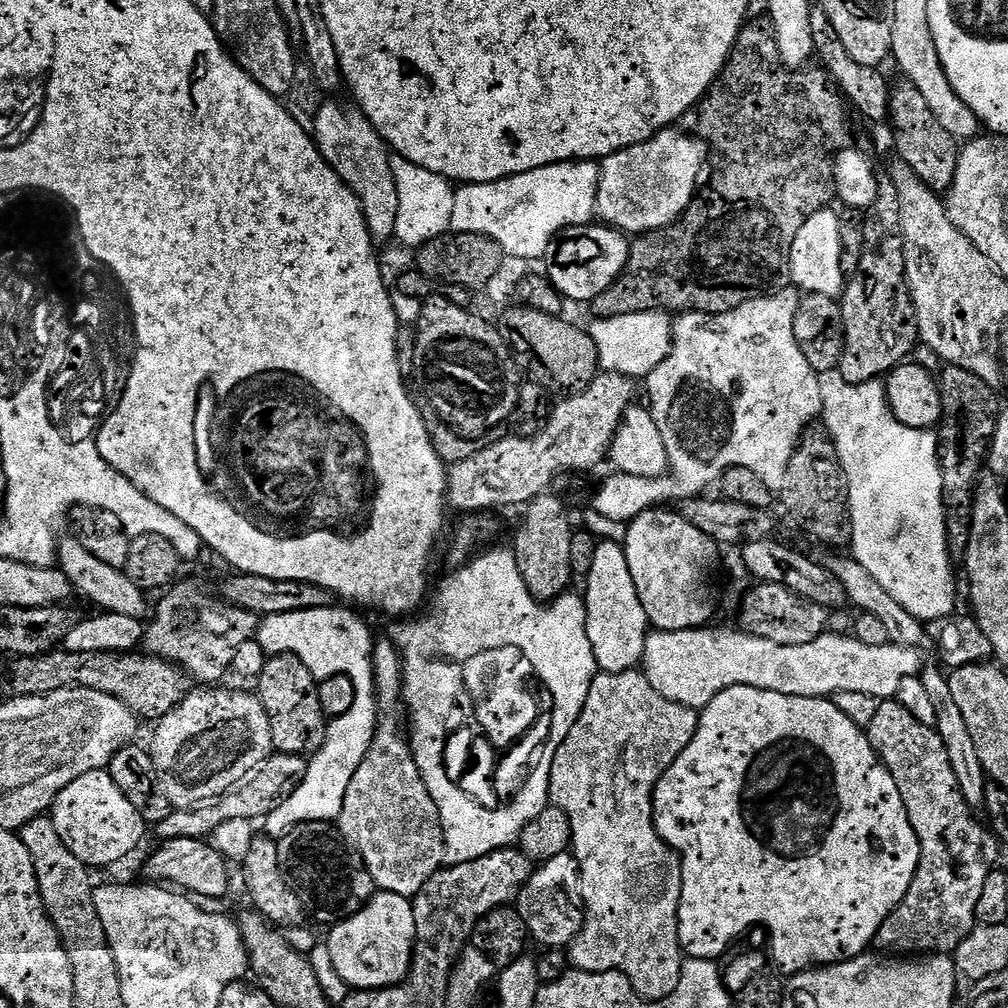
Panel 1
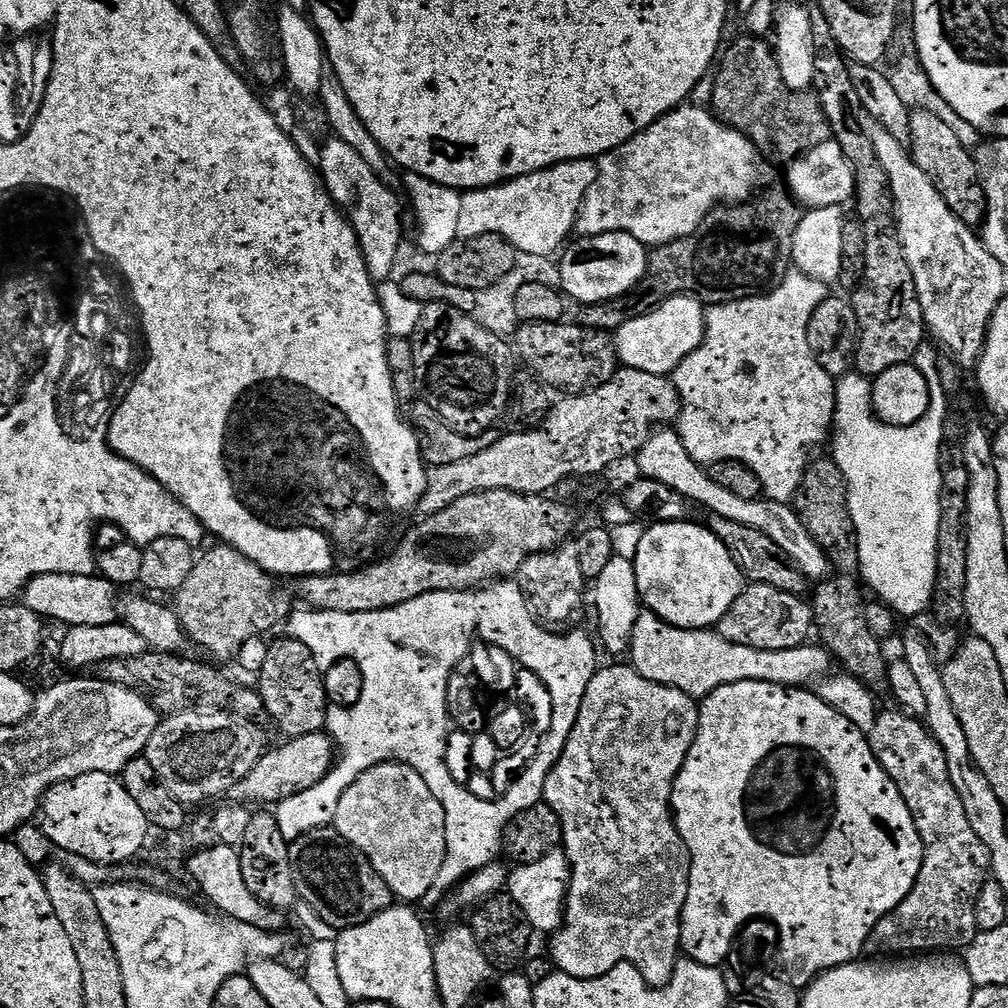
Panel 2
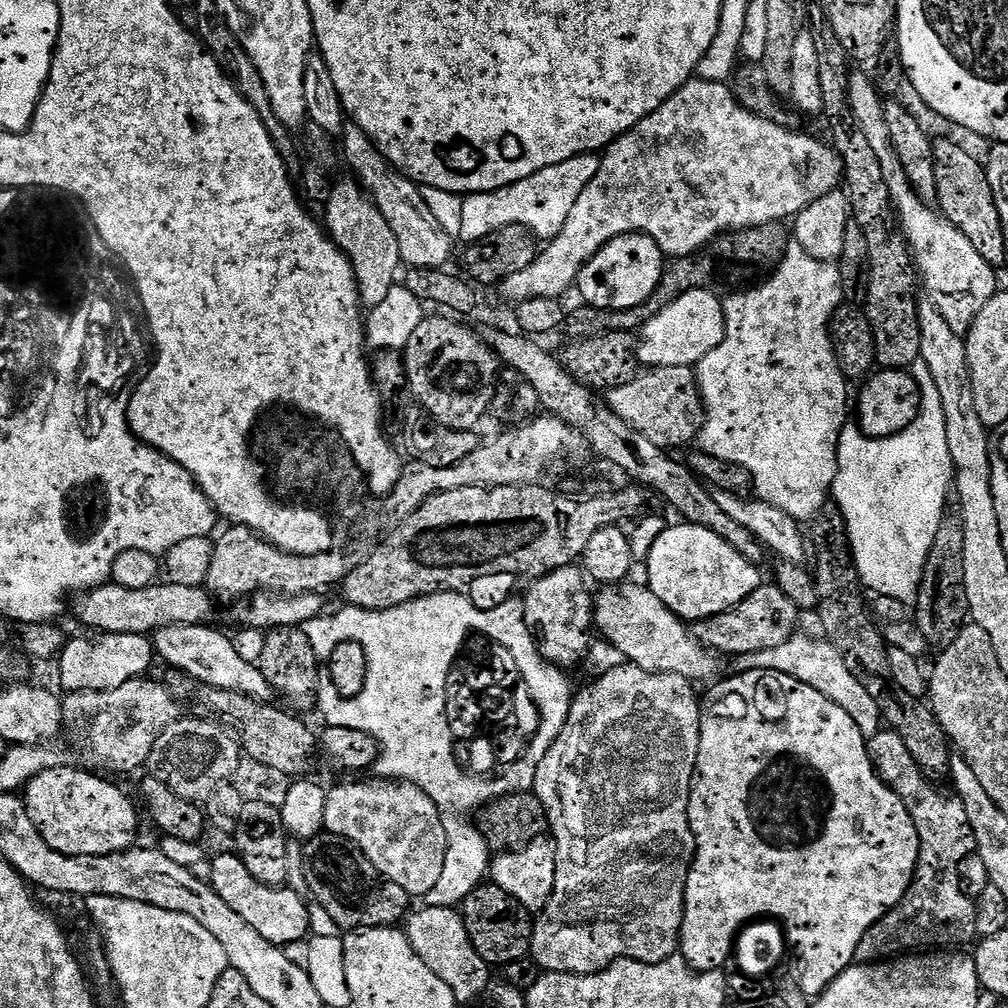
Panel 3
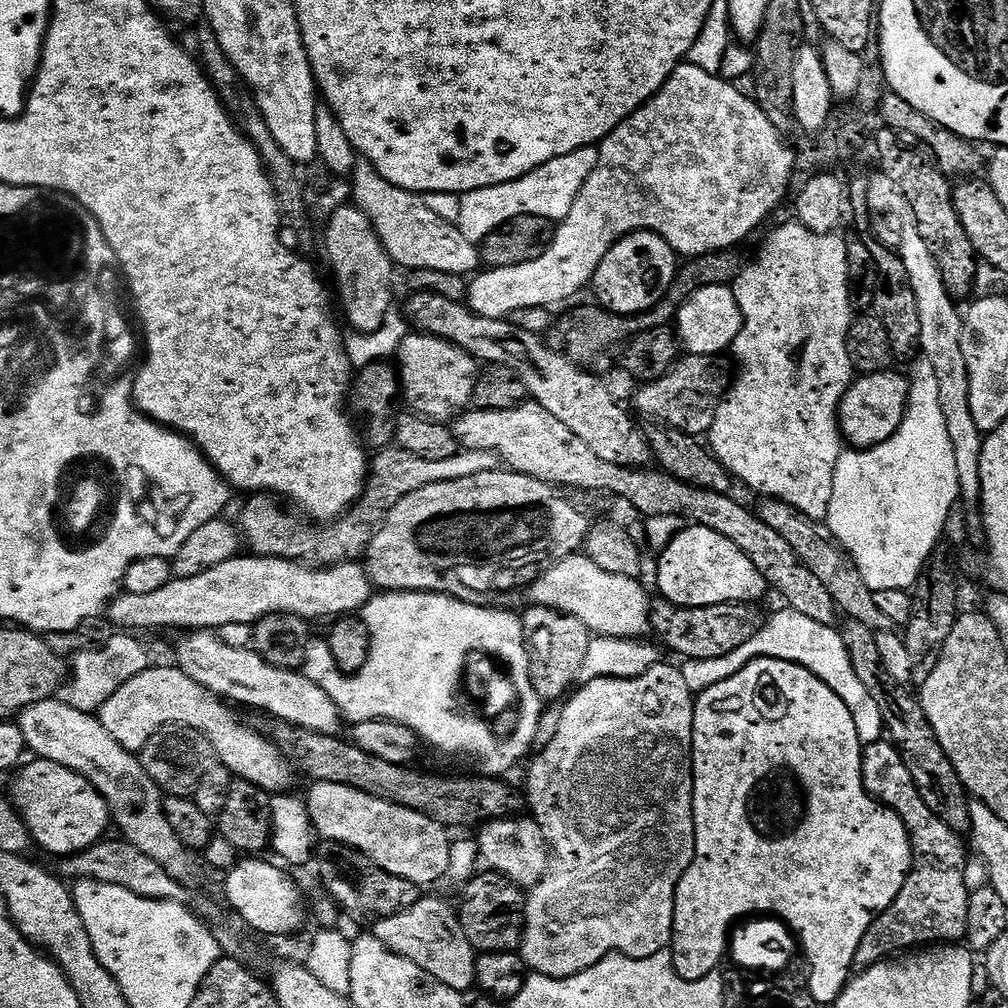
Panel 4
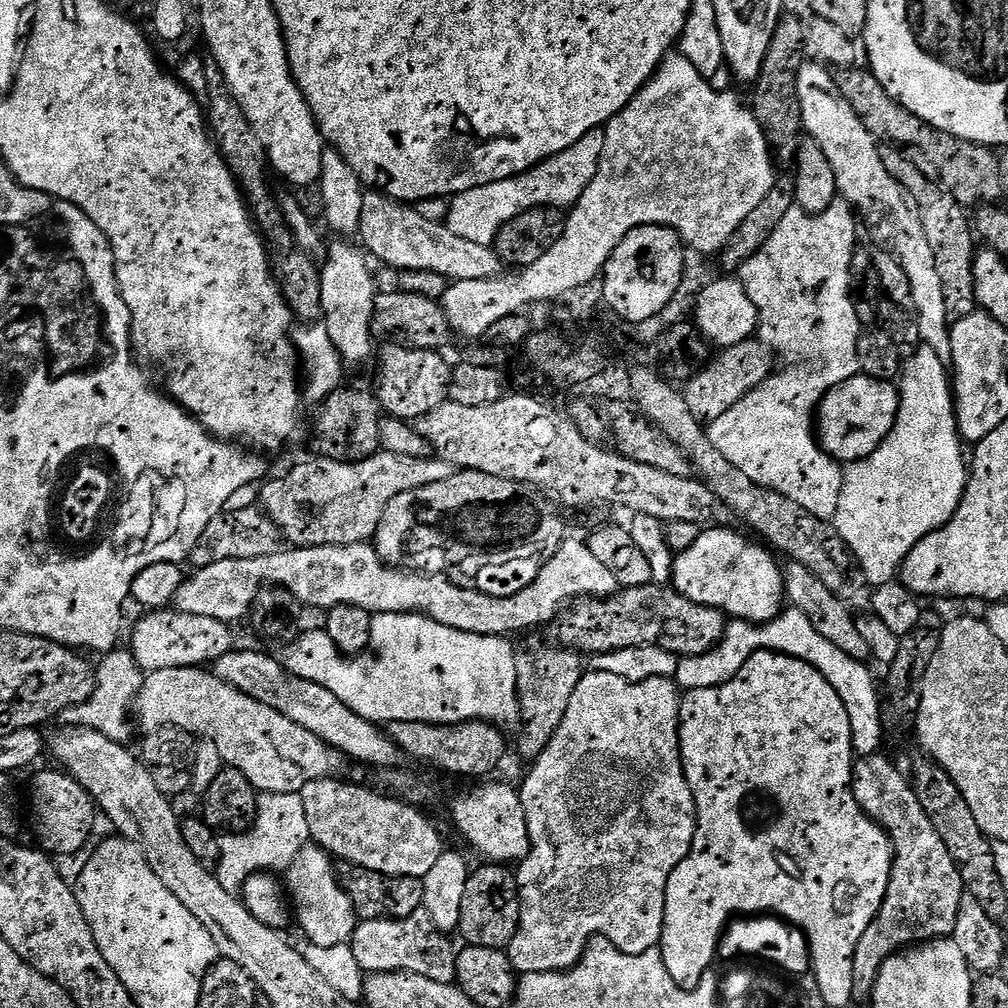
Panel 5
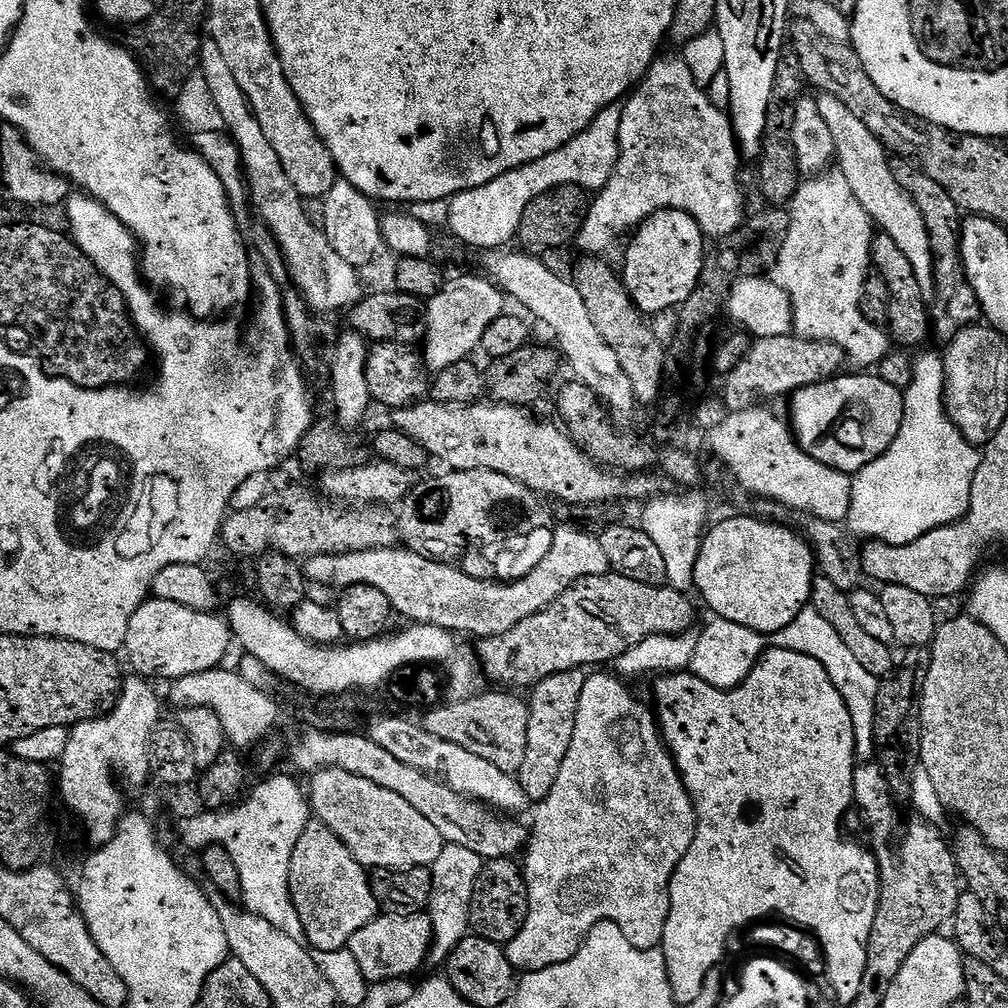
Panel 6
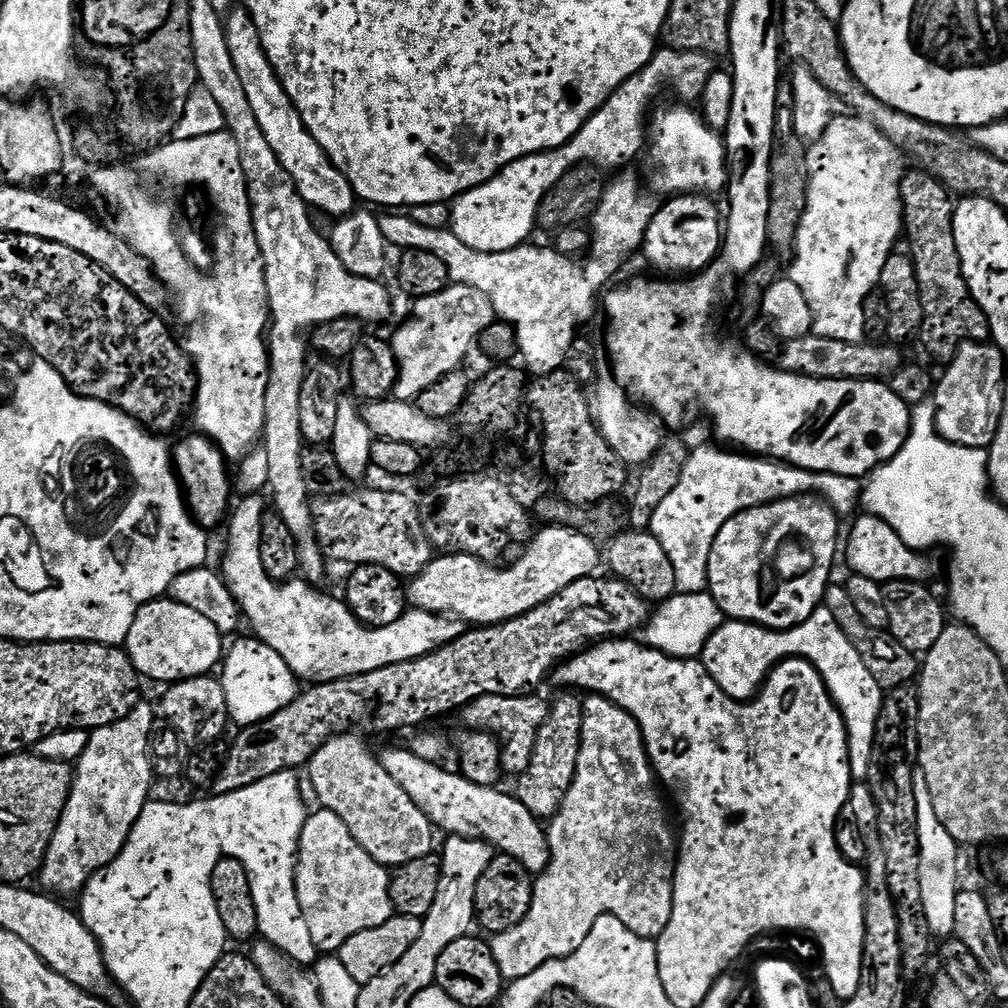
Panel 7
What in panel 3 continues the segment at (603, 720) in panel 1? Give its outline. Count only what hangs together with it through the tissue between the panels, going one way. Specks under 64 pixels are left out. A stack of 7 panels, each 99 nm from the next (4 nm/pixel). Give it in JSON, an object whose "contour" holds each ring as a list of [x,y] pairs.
{"contour":[[[625,663],[622,668],[610,670],[604,676],[597,676],[591,681],[589,688],[584,688],[580,693],[575,693],[574,699],[571,701],[568,709],[568,717],[562,726],[562,730],[558,734],[558,738],[550,746],[550,750],[546,750],[546,754],[542,758],[542,762],[536,765],[536,778],[534,781],[534,791],[536,797],[542,802],[542,806],[548,815],[548,826],[550,829],[551,839],[556,846],[556,877],[554,878],[554,890],[550,894],[550,898],[546,902],[546,906],[535,917],[532,926],[532,950],[531,959],[535,960],[537,966],[544,972],[565,972],[571,976],[589,976],[595,972],[601,972],[604,968],[609,968],[616,960],[630,959],[641,960],[647,964],[657,964],[666,958],[677,955],[680,946],[680,931],[682,930],[682,922],[684,921],[684,899],[686,898],[686,882],[688,875],[692,869],[692,865],[696,863],[696,836],[692,832],[692,823],[688,817],[688,807],[690,806],[690,794],[692,793],[692,783],[696,777],[696,767],[698,766],[698,746],[700,745],[700,706],[701,701],[698,699],[698,692],[694,689],[693,681],[682,678],[678,674],[670,674],[669,672],[647,672],[641,668],[637,668],[634,664]]]}

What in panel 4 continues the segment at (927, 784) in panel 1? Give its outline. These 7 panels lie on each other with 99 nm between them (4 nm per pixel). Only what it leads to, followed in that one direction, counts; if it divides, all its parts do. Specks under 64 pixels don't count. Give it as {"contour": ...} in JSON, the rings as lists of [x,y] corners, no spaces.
{"contour":[[[882,738],[873,744],[865,744],[862,748],[862,782],[864,788],[875,800],[880,801],[885,808],[892,808],[908,830],[912,844],[912,869],[903,884],[898,898],[880,916],[876,923],[866,930],[858,950],[854,954],[853,969],[857,973],[865,972],[875,964],[891,957],[894,950],[902,950],[914,944],[922,944],[928,940],[932,944],[952,944],[967,937],[969,916],[969,885],[966,886],[964,868],[966,852],[962,842],[963,837],[952,830],[922,801],[914,778],[910,778],[910,770],[906,770],[906,762],[891,739]]]}

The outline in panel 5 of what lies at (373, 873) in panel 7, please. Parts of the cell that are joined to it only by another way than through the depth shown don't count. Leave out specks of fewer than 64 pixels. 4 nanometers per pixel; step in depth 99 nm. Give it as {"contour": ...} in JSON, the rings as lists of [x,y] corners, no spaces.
{"contour":[[[307,844],[285,871],[284,882],[294,918],[309,944],[331,947],[349,943],[358,923],[348,892],[341,887],[333,857],[317,844]]]}

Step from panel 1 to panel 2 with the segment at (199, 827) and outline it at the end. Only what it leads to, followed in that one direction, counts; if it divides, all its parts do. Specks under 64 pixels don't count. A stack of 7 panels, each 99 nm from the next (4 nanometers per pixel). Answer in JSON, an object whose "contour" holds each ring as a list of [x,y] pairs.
{"contour":[[[327,731],[293,736],[283,741],[281,748],[269,747],[264,755],[231,790],[233,801],[247,802],[252,806],[275,806],[286,798],[294,798],[294,794],[302,794],[302,790],[310,790],[326,774],[332,770],[332,765],[338,759],[338,749]]]}

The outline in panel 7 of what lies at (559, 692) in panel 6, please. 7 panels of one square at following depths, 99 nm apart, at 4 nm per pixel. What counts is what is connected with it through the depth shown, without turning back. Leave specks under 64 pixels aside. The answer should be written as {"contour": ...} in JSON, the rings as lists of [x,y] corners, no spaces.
{"contour":[[[568,690],[565,696],[552,700],[548,709],[548,717],[541,725],[534,742],[533,756],[524,773],[517,775],[514,782],[514,795],[537,818],[551,818],[562,806],[562,802],[574,780],[578,766],[578,750],[582,738],[582,722],[584,721],[584,700],[576,697],[575,691]]]}

